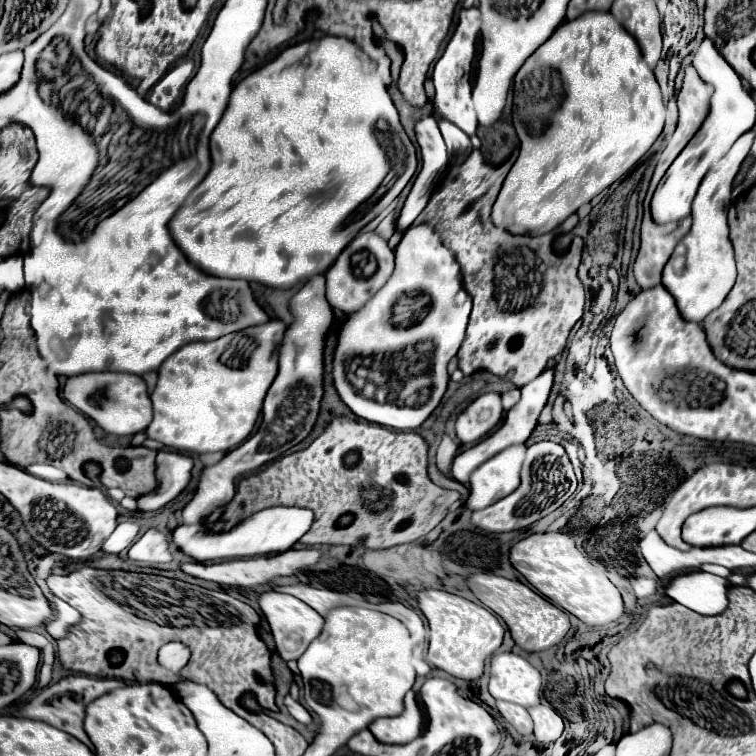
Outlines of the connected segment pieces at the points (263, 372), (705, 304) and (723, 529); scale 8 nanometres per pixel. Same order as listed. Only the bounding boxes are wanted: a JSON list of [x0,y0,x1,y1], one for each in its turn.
[[145,319,285,455],[663,131,753,323],[683,507,735,547]]

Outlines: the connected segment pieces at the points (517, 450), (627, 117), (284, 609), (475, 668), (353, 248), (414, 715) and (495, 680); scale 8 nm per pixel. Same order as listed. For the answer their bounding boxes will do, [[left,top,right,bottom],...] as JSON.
[[467,445,527,511],[491,11,665,235],[259,591,323,661],[417,589,503,679],[327,233,395,315],[369,691,423,745],[489,653,541,707]]

